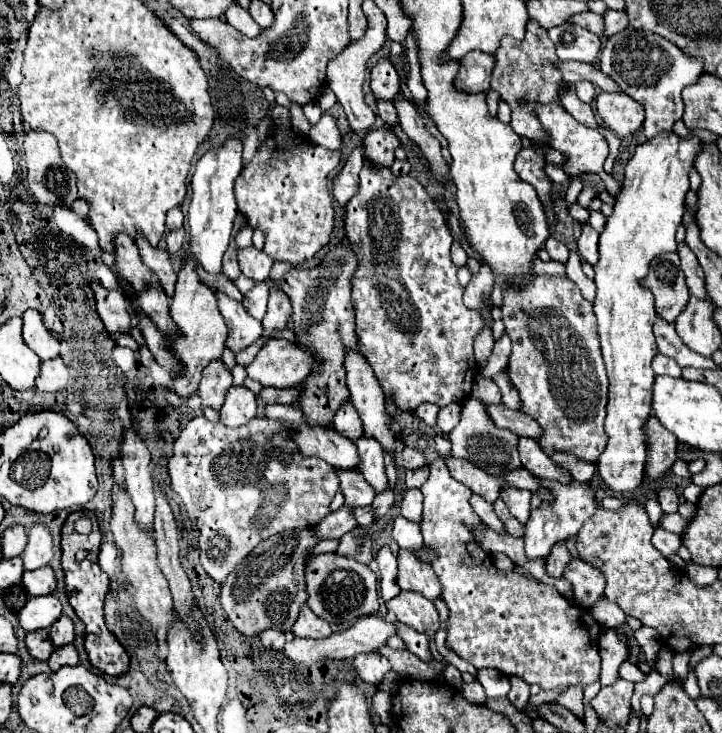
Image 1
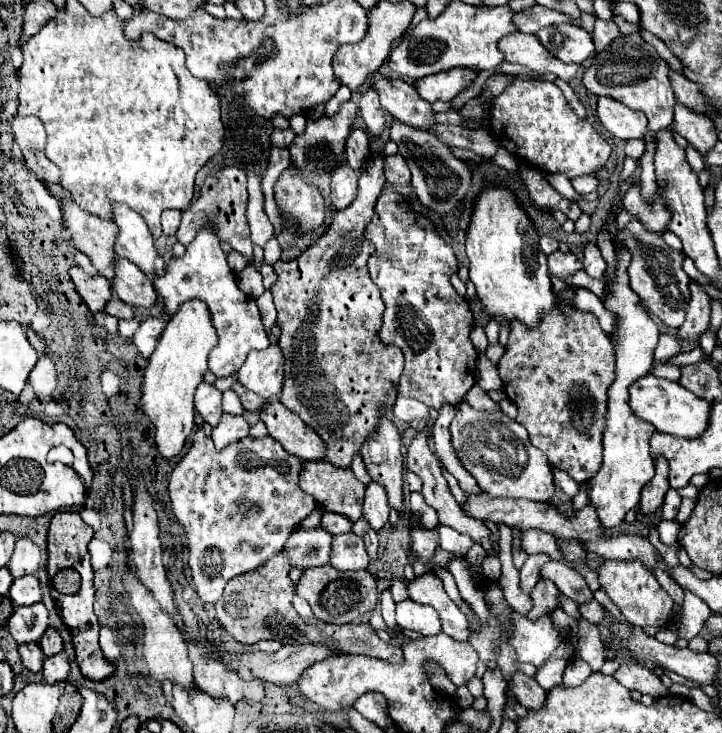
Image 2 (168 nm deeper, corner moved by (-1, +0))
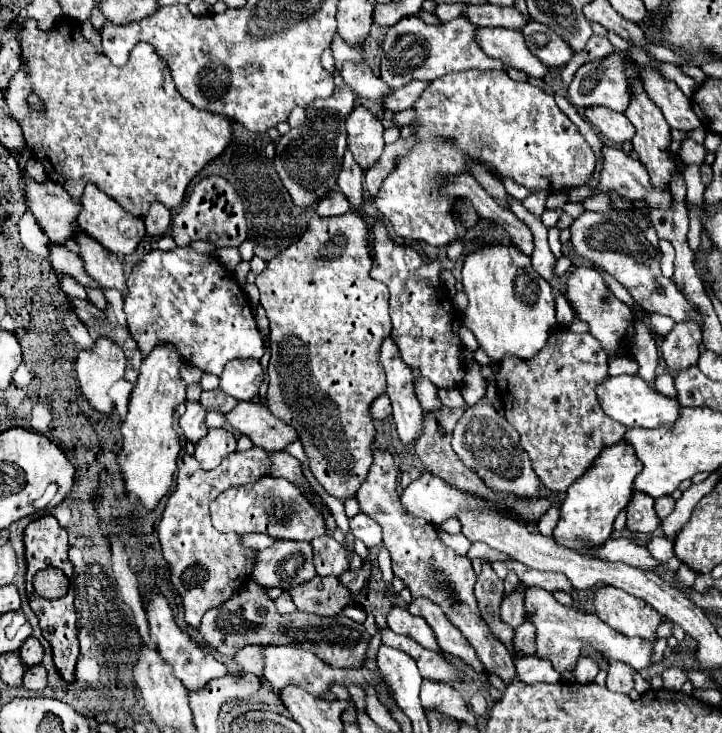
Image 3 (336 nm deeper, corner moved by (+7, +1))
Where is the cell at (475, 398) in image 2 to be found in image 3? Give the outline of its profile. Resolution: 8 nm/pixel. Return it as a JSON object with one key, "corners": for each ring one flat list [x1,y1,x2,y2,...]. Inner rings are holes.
{"corners":[[438,390,438,396,442,398,442,404,448,408,466,408,460,390]]}

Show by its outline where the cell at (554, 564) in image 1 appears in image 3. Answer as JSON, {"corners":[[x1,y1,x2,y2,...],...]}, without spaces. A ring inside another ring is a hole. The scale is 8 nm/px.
{"corners":[[524,620,524,624,520,624,520,626,516,628,516,636,514,636,514,652,522,650,526,656,528,656,528,654,534,654,534,652,536,652,534,638,536,638,536,628,532,626,532,622]]}

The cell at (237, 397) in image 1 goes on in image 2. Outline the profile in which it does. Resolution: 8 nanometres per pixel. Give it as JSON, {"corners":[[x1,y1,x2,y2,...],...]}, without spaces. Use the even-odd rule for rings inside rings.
{"corners":[[224,413,220,423,212,429,210,437,214,441,214,447,218,447,218,451,222,451,226,445,248,437,248,423,242,417,232,417,232,415]]}

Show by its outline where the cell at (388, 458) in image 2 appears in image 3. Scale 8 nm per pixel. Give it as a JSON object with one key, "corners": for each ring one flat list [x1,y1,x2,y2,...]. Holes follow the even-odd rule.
{"corners":[[376,448,374,462,368,470,368,476,362,482,360,490,356,492,360,510,364,514,370,514,370,518,374,518,382,526,384,546,390,550,394,576,398,576,406,584,406,588,410,588,412,598,426,596,444,610,450,622,474,646,478,660,482,662,488,674,500,676,506,684,512,682,516,678,514,658,508,654,506,646,502,646,502,642,494,638,490,628,482,622,480,610,476,608,476,598,474,598,476,574,472,570,470,560,466,556,458,556,448,546,442,546,442,542,438,542,438,532,430,522,422,522,420,518,414,518,404,510,396,494,396,478,398,478,398,468,394,456,388,450]]}

